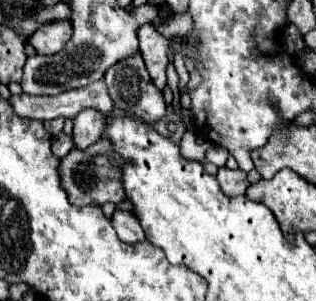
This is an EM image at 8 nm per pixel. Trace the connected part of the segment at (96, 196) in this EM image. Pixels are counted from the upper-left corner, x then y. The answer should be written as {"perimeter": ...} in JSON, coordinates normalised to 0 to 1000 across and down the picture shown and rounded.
{"perimeter":[[[320,458],[288,498],[225,498],[187,545],[187,585],[193,585],[193,618],[218,651],[218,671],[231,684],[275,684],[275,678],[307,678],[326,684],[332,671],[377,678],[396,664],[389,618],[377,618],[377,578],[351,578],[351,551],[339,551],[339,472]]]}

